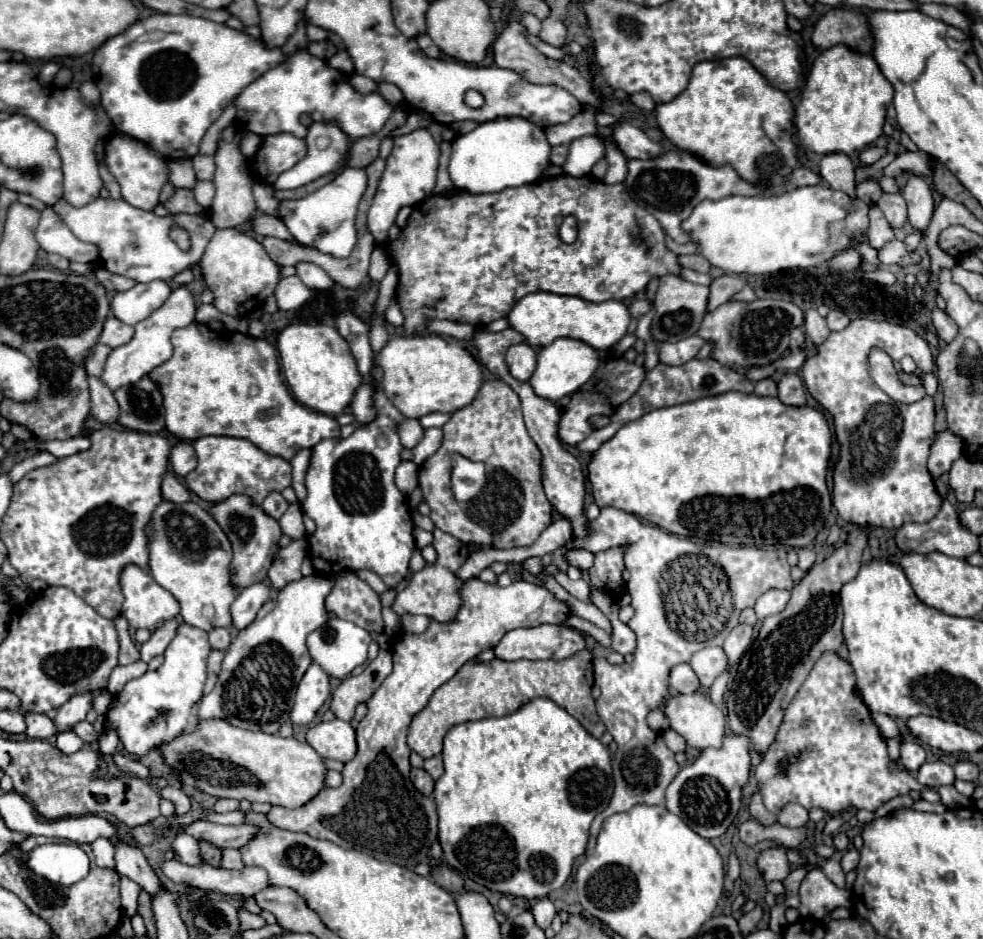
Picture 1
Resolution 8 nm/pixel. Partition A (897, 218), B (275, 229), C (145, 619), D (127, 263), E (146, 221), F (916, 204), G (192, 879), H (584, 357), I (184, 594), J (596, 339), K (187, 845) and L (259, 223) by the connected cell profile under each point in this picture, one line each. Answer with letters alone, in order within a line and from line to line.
A
B L
C
D E
F
G
H
I
J
K

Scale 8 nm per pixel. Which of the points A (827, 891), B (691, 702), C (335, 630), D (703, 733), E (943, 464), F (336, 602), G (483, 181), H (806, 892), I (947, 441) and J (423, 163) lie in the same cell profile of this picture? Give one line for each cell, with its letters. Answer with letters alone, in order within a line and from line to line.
A H
B D
C
E I
F
G
J

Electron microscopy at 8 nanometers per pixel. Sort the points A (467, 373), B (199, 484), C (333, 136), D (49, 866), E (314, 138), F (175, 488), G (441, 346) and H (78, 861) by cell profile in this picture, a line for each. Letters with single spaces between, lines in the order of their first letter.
A G
B
C E
D H
F

